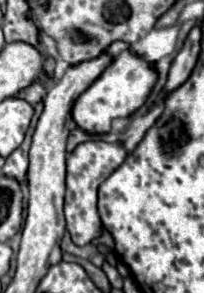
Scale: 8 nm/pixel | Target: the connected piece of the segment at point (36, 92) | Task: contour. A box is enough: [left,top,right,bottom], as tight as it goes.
[16,82,46,106]

